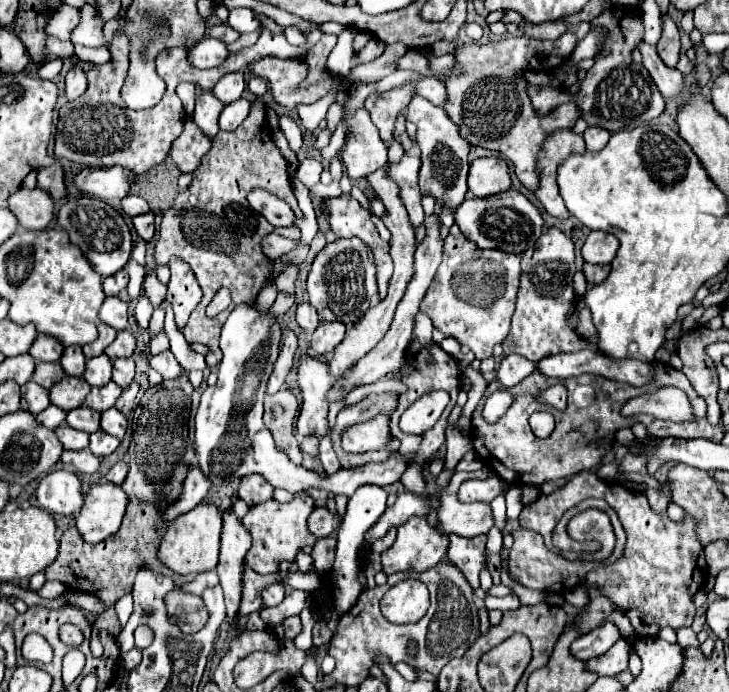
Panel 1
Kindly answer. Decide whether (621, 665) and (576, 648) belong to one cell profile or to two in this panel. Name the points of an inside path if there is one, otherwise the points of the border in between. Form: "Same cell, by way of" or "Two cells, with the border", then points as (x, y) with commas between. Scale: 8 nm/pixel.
Two cells, with the border (587, 661), (608, 652), (622, 638)

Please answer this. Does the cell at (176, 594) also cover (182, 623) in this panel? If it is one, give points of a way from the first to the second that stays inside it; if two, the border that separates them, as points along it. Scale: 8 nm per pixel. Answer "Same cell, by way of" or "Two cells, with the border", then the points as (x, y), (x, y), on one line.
Same cell, by way of (179, 609)

